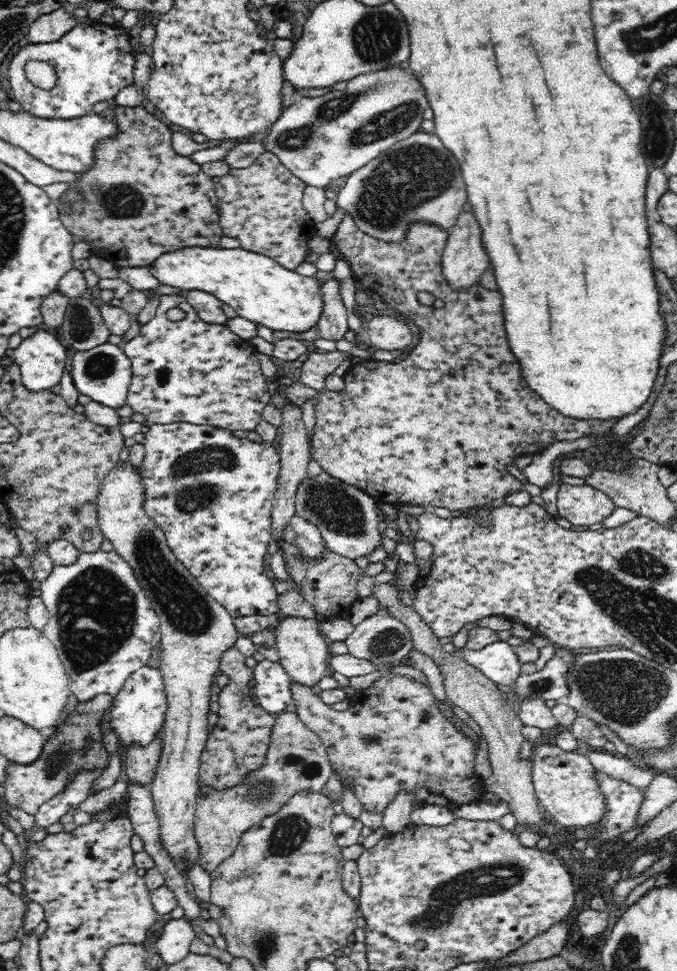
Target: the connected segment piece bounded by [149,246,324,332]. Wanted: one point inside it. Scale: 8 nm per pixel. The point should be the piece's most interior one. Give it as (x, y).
(259, 289)

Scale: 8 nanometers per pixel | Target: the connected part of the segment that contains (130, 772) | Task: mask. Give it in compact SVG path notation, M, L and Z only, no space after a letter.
M156 735L146 746L132 743L126 750L124 762L128 783L149 785L156 774L161 755L161 735Z

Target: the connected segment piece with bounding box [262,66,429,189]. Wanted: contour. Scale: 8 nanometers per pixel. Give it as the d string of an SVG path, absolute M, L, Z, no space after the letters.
M395 66L392 70L378 70L352 78L344 90L316 97L296 97L293 104L282 111L281 116L272 124L262 143L264 150L274 153L306 186L326 189L344 181L396 142L420 131L424 112L428 108L426 91L418 78L409 68L404 70Z

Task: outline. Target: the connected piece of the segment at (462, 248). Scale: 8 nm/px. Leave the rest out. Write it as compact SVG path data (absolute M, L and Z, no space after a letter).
M462 211L456 224L448 230L448 240L442 254L442 273L448 285L454 290L470 288L478 282L485 270L490 267L490 257L482 245L482 229L472 211Z

